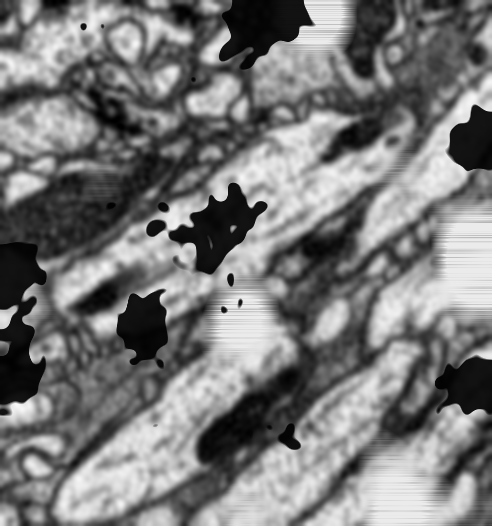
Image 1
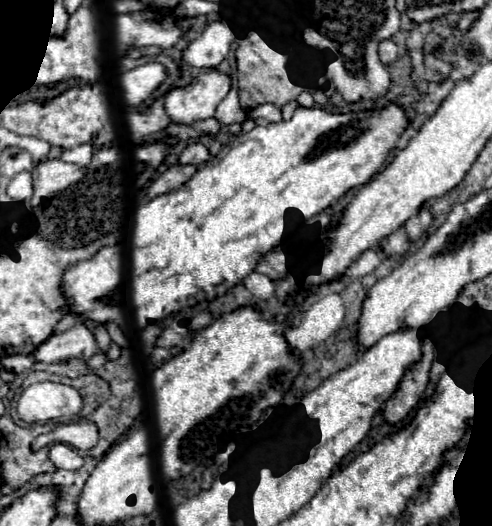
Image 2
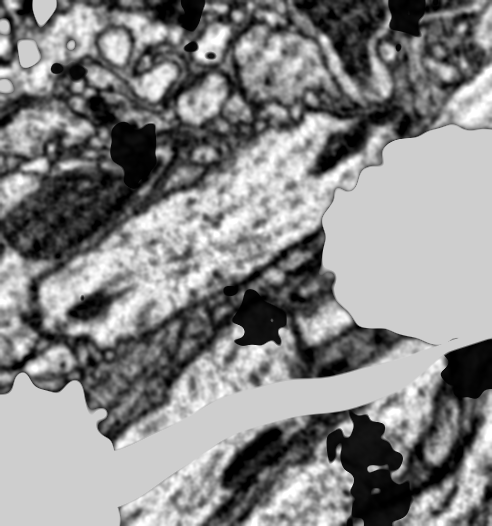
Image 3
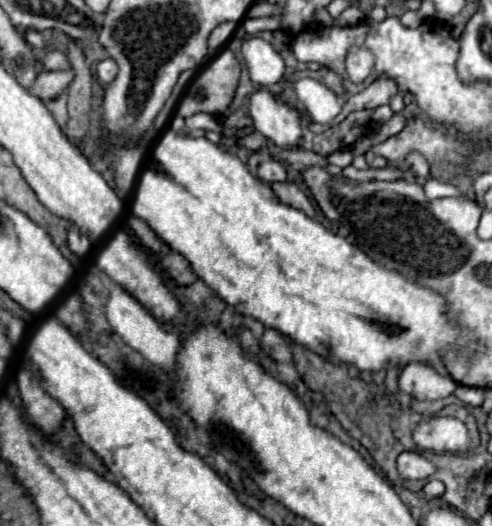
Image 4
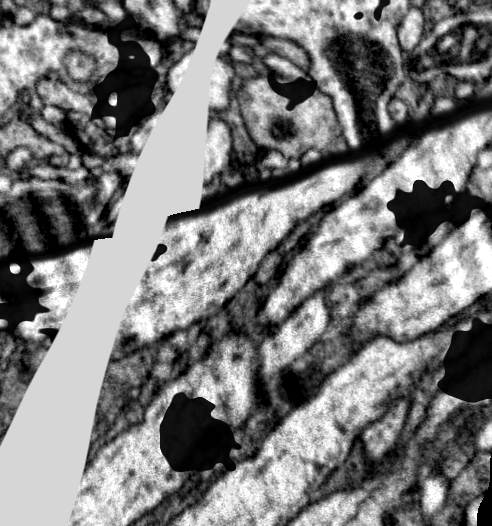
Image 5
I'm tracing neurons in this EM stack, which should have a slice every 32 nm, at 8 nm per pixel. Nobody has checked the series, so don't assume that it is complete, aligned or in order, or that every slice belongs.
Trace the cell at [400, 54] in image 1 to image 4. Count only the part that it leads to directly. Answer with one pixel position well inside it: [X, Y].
[106, 71]

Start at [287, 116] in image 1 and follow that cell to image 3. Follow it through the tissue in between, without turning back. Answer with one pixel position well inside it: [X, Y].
[273, 109]

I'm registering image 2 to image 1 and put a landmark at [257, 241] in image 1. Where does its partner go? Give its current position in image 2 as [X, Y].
[239, 241]

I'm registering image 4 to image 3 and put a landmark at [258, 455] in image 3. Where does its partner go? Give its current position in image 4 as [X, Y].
[230, 444]

